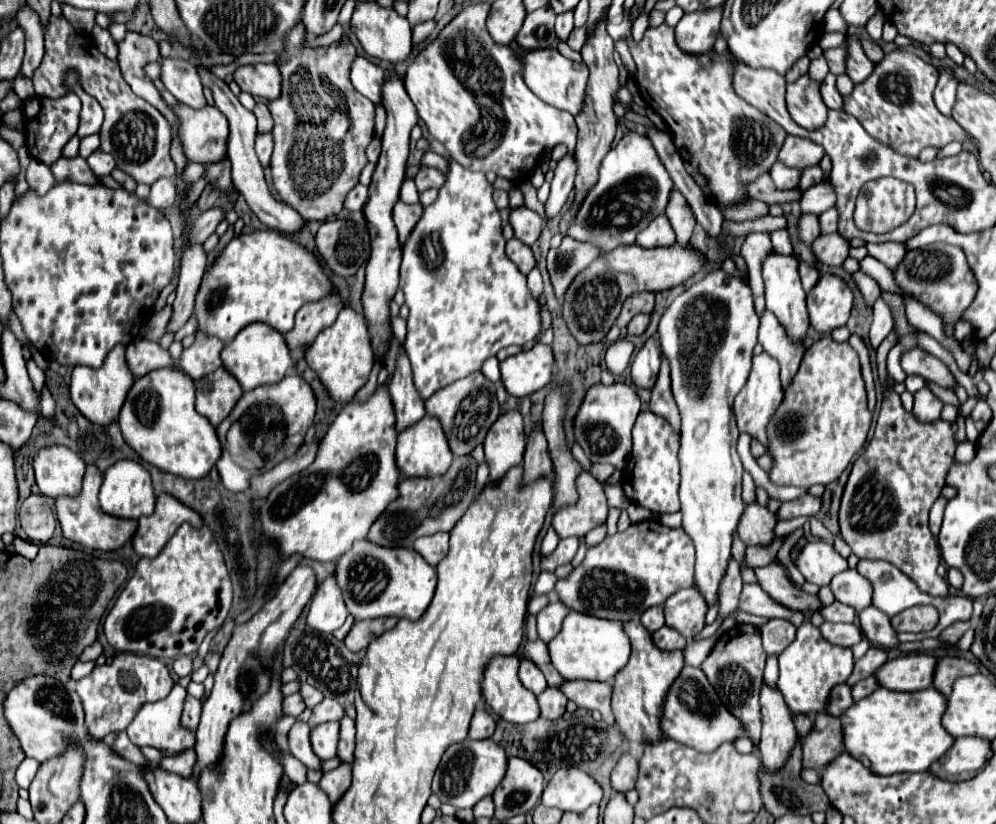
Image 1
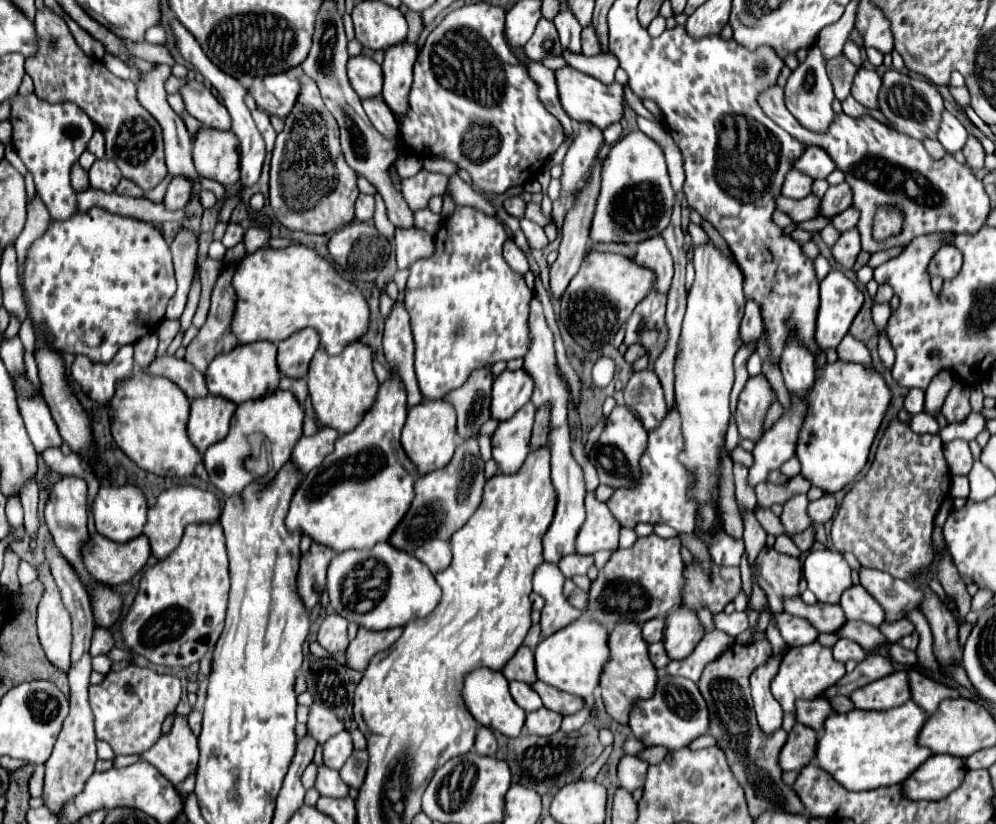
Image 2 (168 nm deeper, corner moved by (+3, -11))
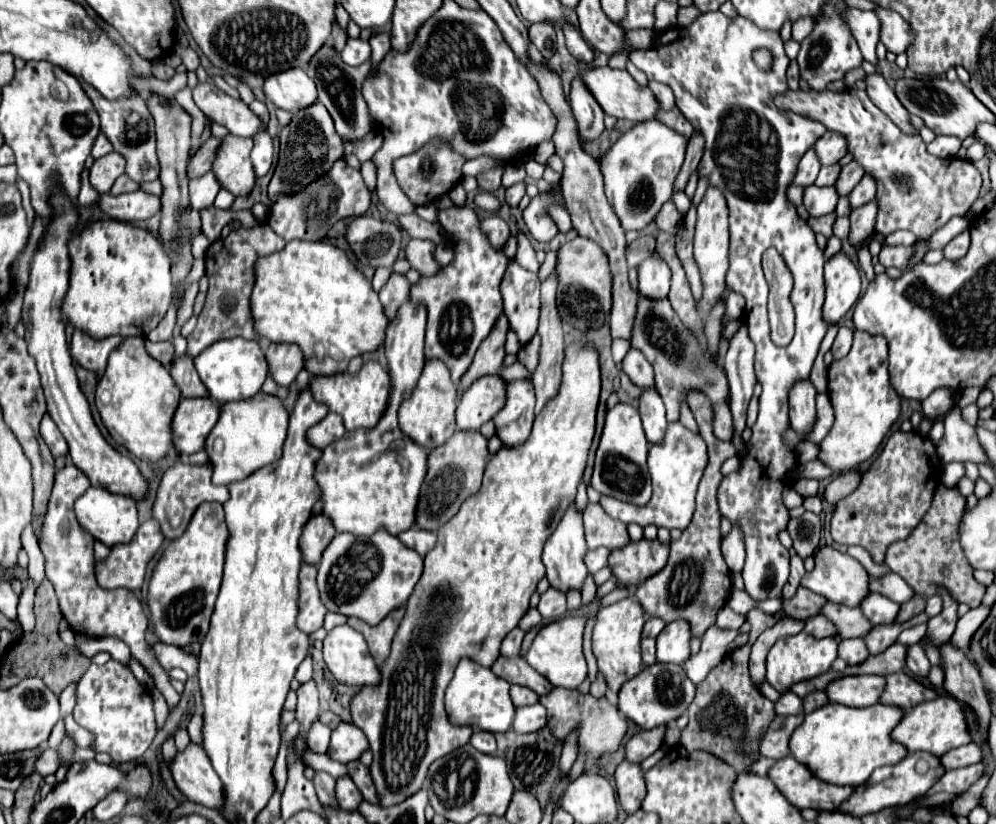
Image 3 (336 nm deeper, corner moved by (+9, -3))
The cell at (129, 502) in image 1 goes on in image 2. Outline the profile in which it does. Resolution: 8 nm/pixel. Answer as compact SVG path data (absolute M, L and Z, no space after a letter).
M101 485L95 501L93 501L93 517L95 517L95 527L99 533L113 541L129 541L133 537L139 537L143 533L143 525L147 523L147 499L143 491L137 485Z

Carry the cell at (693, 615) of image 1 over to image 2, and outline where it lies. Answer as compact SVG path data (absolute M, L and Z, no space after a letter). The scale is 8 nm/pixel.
M679 605L671 609L665 617L665 651L671 659L687 657L695 645L703 639L705 627L701 625L695 611L687 605Z

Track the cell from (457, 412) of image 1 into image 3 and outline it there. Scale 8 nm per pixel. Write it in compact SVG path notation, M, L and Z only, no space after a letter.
M501 315L497 319L497 323L493 325L489 337L481 343L469 371L465 373L465 379L461 381L459 393L465 391L465 387L469 387L473 381L477 381L483 375L497 375L501 365L503 365L503 357L505 357L505 337L509 331L509 321L505 315Z

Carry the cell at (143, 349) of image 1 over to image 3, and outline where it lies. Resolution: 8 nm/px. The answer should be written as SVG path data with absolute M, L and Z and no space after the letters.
M189 355L175 357L175 361L169 367L169 373L175 379L177 387L181 389L181 397L209 397L209 391L201 383L193 367L193 359Z

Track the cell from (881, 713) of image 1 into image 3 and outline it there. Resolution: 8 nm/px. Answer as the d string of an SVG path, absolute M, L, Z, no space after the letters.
M827 703L817 711L805 715L805 721L791 735L789 749L791 755L803 763L817 779L831 785L851 785L857 787L869 779L869 775L883 765L895 765L907 751L903 745L895 743L889 733L899 723L903 711L889 705L871 705L871 707L845 707Z

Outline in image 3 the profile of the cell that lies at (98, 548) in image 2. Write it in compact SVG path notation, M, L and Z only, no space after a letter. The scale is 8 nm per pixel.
M149 519L145 521L133 541L129 545L117 545L111 549L111 555L101 561L101 563L95 563L95 571L97 571L97 581L103 589L117 589L117 587L123 587L123 589L129 589L129 591L137 591L143 587L145 583L145 573L147 573L147 565L149 561L157 555L157 551L161 549L165 537L161 533L161 527L157 523L157 519Z

